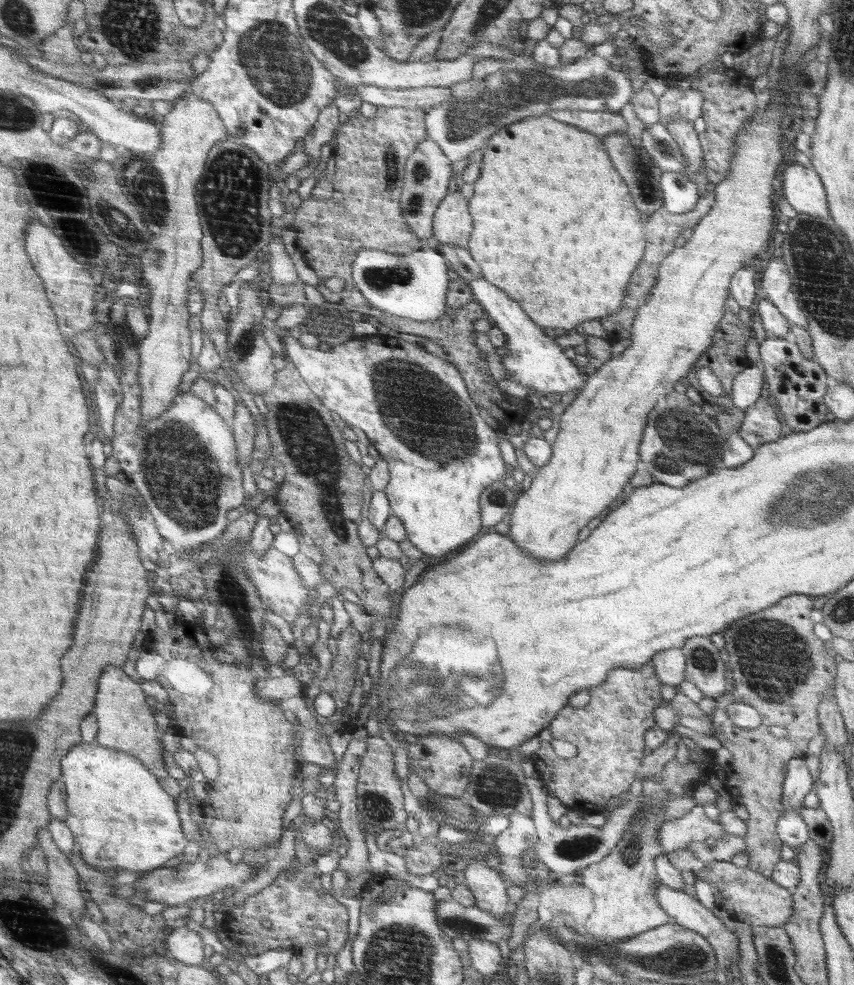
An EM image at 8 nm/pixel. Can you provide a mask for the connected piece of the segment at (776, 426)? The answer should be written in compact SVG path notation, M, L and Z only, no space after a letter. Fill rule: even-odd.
M760 398L744 411L744 421L738 435L756 448L782 439L782 425L768 399Z

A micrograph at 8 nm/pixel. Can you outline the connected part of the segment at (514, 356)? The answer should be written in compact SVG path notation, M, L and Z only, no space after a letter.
M486 280L466 282L472 289L474 300L483 306L486 314L490 315L490 322L505 334L508 354L503 356L502 364L507 370L506 380L518 382L522 386L532 386L535 395L542 397L554 393L564 395L570 391L576 391L574 392L576 394L580 392L585 385L586 377L582 369L563 353L563 349L555 339L545 335L542 327L524 314L524 310L512 298L508 298L500 288L492 286Z

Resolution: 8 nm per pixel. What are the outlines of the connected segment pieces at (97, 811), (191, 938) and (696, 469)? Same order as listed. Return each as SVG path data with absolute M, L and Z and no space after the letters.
M85 741L71 749L63 762L63 770L63 780L69 790L70 816L66 821L76 833L77 850L88 864L100 870L120 868L132 872L149 872L182 859L189 841L184 836L178 804L174 796L162 786L159 776L142 759L98 742Z
M178 928L167 935L165 952L188 965L203 965L206 962L205 943L196 930Z
M654 407L645 423L640 450L643 468L656 478L657 483L682 488L694 480L705 478L714 468L720 468L724 438L720 434L720 428L703 412L695 414L691 408L675 407L660 411Z

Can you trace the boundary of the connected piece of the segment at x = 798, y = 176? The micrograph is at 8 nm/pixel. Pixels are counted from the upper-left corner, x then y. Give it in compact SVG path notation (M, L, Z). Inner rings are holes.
M793 162L783 171L784 200L798 214L828 216L828 202L824 185L812 166L804 167Z

